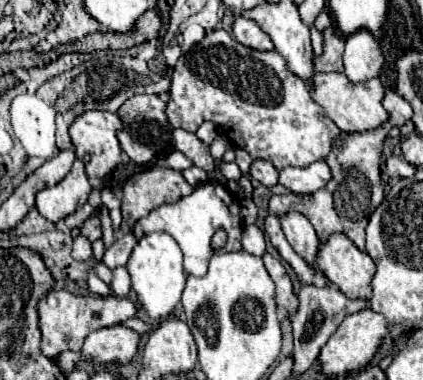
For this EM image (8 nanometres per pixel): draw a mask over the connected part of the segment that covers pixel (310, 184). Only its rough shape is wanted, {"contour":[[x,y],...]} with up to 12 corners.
{"contour":[[325,162],[307,168],[283,168],[279,184],[311,194],[331,180]]}

